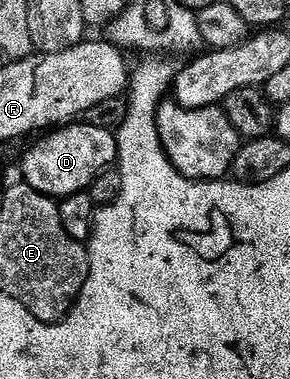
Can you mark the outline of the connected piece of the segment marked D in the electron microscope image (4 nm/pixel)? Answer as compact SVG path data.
M70 123L62 125L37 141L25 153L25 158L21 161L21 173L24 184L30 185L35 191L43 195L60 199L70 197L76 193L83 193L92 190L93 184L108 171L109 168L118 164L117 160L117 138L114 130L104 129L101 125L81 125L85 123Z

